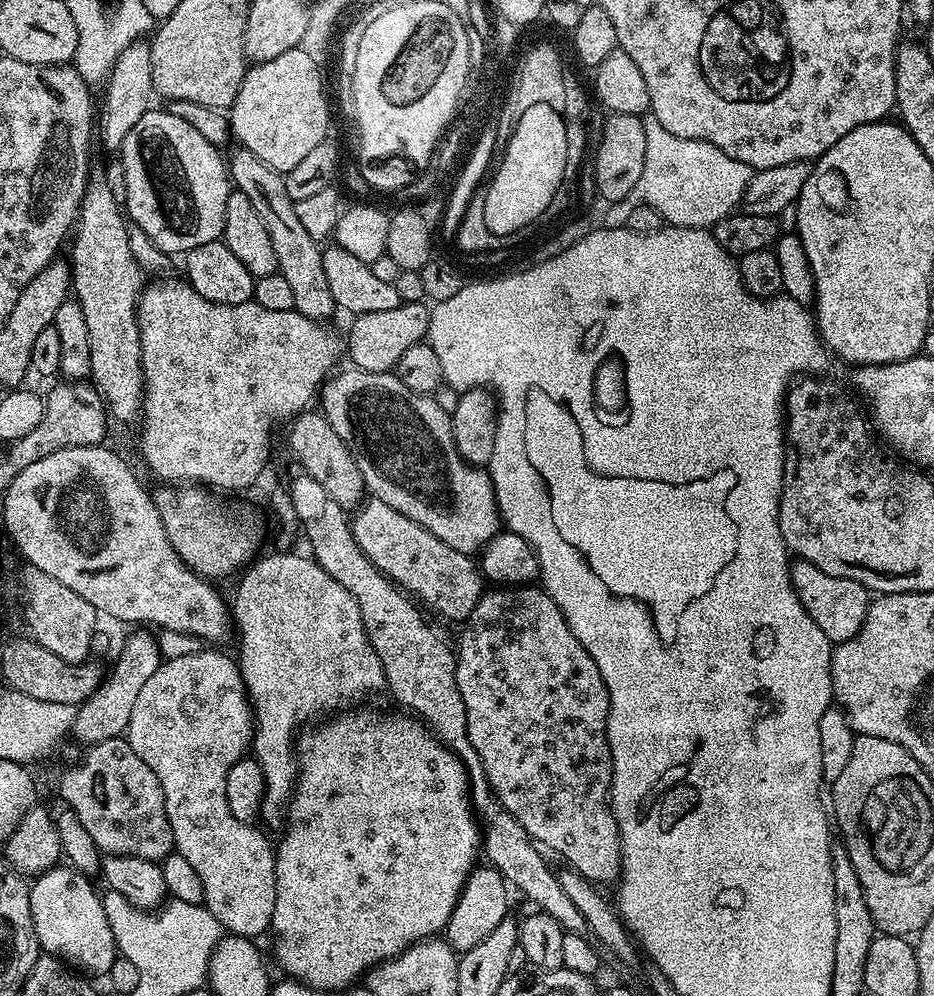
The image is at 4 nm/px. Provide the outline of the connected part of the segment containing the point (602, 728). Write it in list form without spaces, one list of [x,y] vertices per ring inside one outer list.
[[[500,586],[495,590],[485,591],[480,597],[478,606],[463,621],[464,633],[460,636],[460,648],[456,652],[456,677],[458,678],[458,694],[462,694],[462,702],[466,706],[466,724],[470,744],[482,762],[482,770],[490,782],[492,792],[498,802],[526,830],[526,834],[543,846],[549,853],[557,852],[565,860],[567,867],[579,876],[585,876],[593,885],[604,886],[620,879],[620,835],[618,822],[612,813],[610,797],[612,794],[612,755],[608,745],[608,691],[606,682],[602,682],[602,674],[598,674],[598,666],[590,654],[574,638],[562,610],[550,598],[548,593],[540,586]]]

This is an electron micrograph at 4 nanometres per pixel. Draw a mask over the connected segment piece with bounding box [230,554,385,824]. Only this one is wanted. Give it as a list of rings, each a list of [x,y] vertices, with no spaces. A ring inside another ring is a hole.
[[[273,555],[260,562],[258,560],[239,577],[236,601],[231,601],[230,611],[238,636],[240,632],[240,673],[254,709],[254,758],[262,766],[264,775],[262,816],[265,821],[276,824],[279,820],[281,823],[298,783],[298,744],[292,741],[296,731],[303,724],[311,725],[341,710],[355,709],[352,708],[355,704],[362,703],[379,688],[383,689],[385,683],[382,662],[378,662],[378,654],[374,654],[358,602],[354,602],[350,590],[338,586],[338,582],[334,582],[334,578],[330,578],[330,574],[326,574],[326,570],[322,570],[322,566],[307,555]],[[283,664],[292,668],[292,684],[276,676]]]

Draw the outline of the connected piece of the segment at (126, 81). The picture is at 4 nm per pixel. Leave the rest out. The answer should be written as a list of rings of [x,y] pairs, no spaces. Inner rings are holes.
[[[137,42],[126,46],[118,54],[118,62],[112,67],[112,73],[103,85],[104,109],[98,112],[98,140],[104,143],[108,154],[121,151],[126,142],[126,134],[134,130],[136,123],[153,107],[154,66],[150,62],[150,47],[147,43]]]

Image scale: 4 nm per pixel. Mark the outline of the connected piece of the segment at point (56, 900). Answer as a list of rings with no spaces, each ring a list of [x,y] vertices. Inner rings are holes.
[[[52,867],[31,881],[28,889],[30,914],[34,918],[40,947],[47,955],[61,959],[77,969],[82,968],[80,970],[87,975],[103,977],[116,961],[118,949],[106,918],[101,893],[96,893],[92,883],[89,877],[74,867]]]

